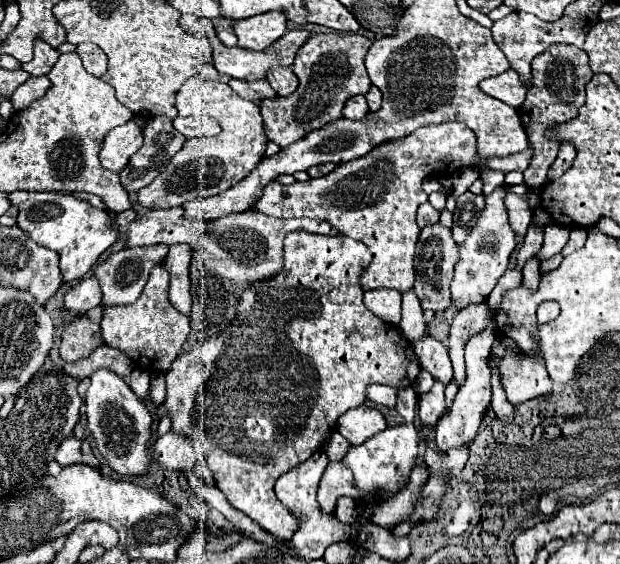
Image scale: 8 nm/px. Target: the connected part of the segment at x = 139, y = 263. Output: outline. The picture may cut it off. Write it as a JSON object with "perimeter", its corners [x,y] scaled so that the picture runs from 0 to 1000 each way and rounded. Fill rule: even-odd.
{"perimeter":[[[226,436],[226,440],[200,440],[187,450],[177,450],[161,472],[155,472],[152,486],[165,507],[168,528],[165,528],[165,543],[184,543],[184,539],[213,539],[216,532],[223,532],[245,475],[258,465],[265,465],[271,450],[268,436]]]}

